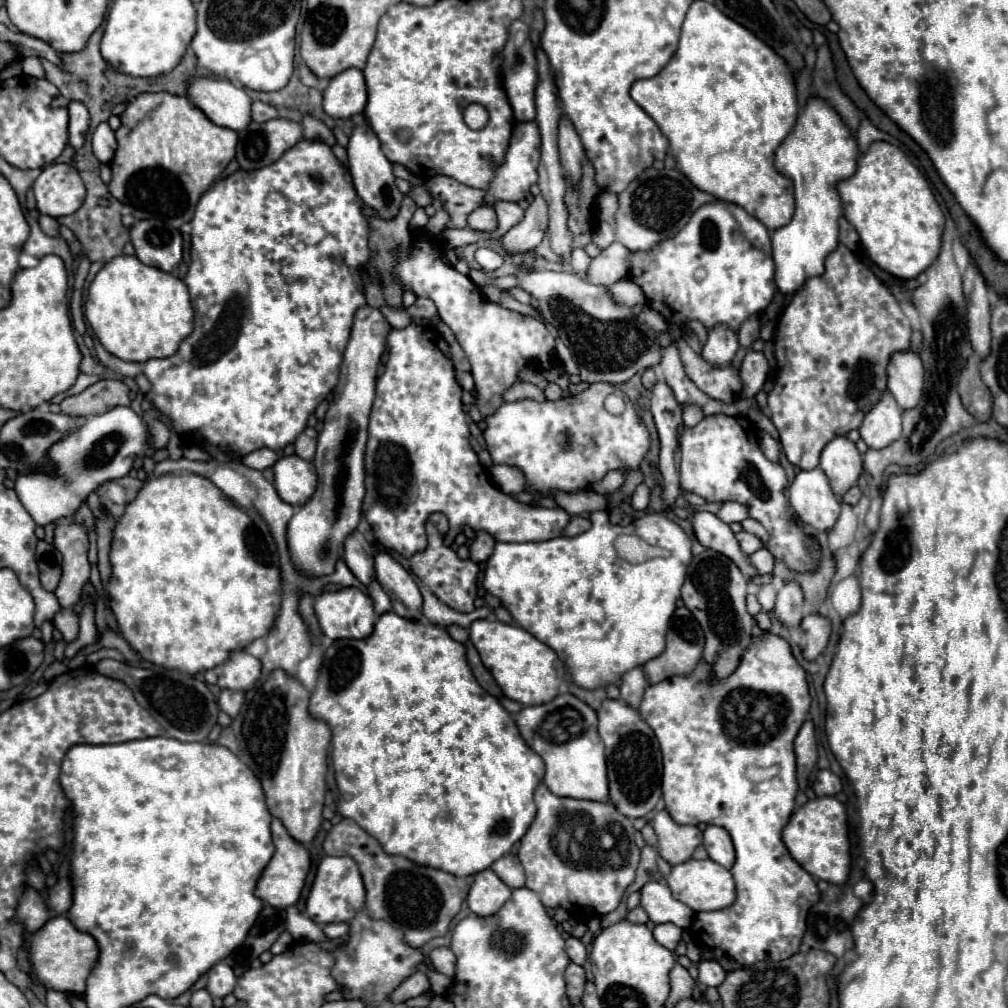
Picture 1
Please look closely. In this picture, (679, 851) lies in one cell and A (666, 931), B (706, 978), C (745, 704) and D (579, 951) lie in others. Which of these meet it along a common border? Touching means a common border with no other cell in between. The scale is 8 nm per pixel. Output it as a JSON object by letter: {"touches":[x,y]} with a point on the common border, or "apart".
{"A":"apart","B":"apart","C":{"touches":[675,820]},"D":"apart"}

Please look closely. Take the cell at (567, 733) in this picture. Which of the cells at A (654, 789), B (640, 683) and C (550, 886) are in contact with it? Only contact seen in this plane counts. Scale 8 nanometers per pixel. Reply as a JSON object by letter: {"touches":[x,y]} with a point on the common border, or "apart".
{"A":{"touches":[604,754]},"B":"apart","C":{"touches":[570,797]}}

